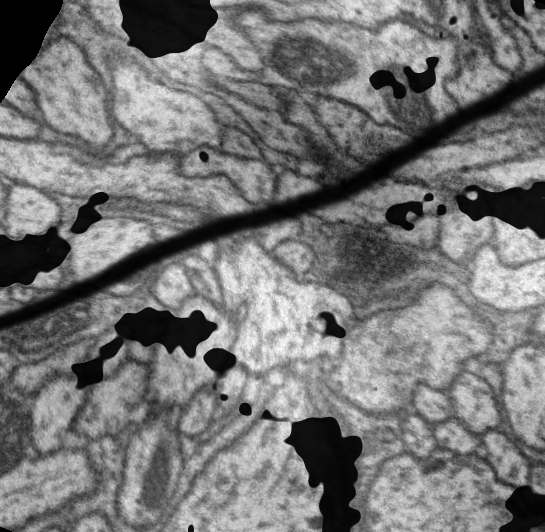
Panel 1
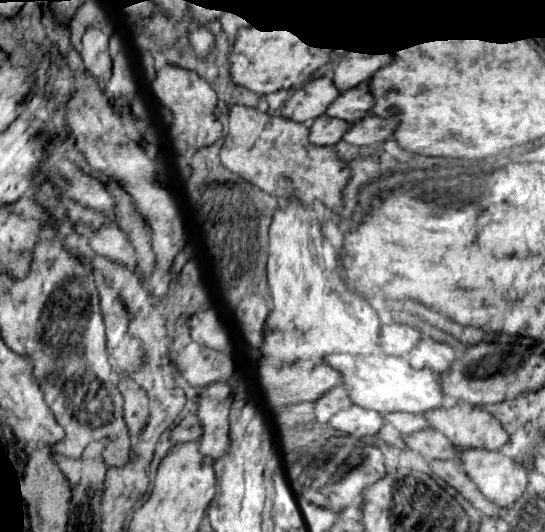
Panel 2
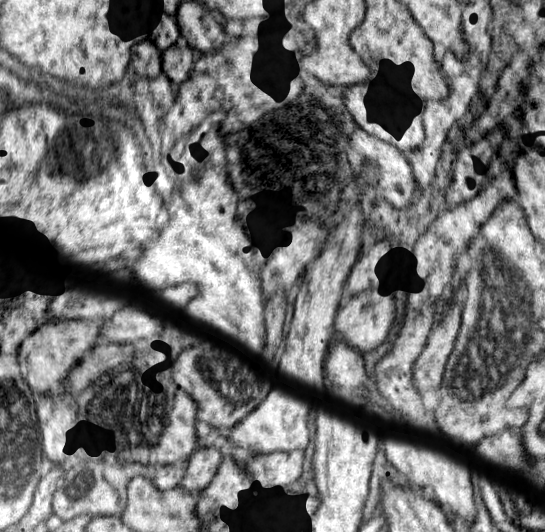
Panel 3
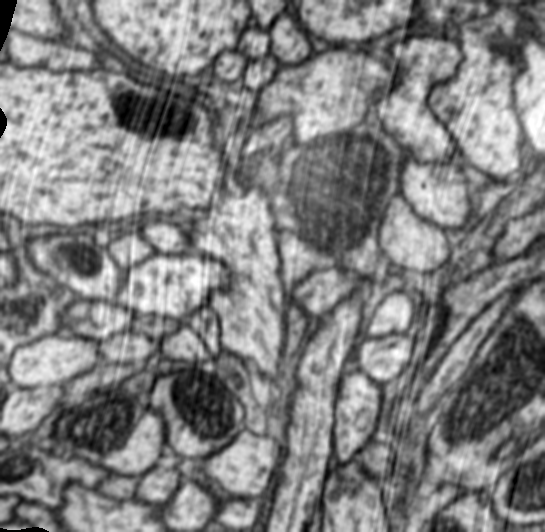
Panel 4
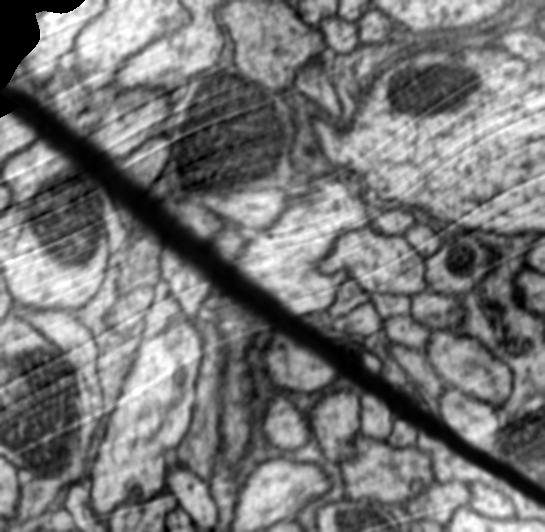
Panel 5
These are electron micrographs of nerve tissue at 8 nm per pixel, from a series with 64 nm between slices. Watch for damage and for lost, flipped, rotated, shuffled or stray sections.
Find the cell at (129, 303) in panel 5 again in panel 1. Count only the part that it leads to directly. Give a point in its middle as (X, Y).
(238, 145)

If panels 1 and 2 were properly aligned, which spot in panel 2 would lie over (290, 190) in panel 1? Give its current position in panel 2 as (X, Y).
(213, 374)

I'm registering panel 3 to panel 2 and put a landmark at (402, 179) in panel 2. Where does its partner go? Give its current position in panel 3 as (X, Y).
(116, 131)

